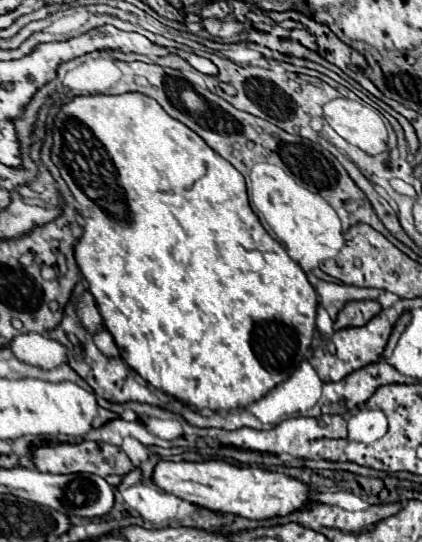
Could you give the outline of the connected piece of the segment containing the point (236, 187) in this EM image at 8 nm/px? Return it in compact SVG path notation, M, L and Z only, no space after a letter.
M126 92L118 96L96 94L96 96L76 96L60 108L52 126L52 152L50 158L60 170L60 176L68 184L72 196L80 204L80 216L86 220L84 234L74 246L74 256L82 276L88 282L96 306L104 318L108 332L112 334L122 360L136 370L154 388L172 394L182 402L194 404L210 410L230 410L236 406L246 406L260 400L270 388L284 382L296 366L306 360L314 328L316 328L316 290L308 282L304 270L288 256L282 244L278 244L260 224L258 216L252 212L246 194L244 176L218 152L214 152L196 132L192 132L182 122L166 114L166 110L146 94Z

